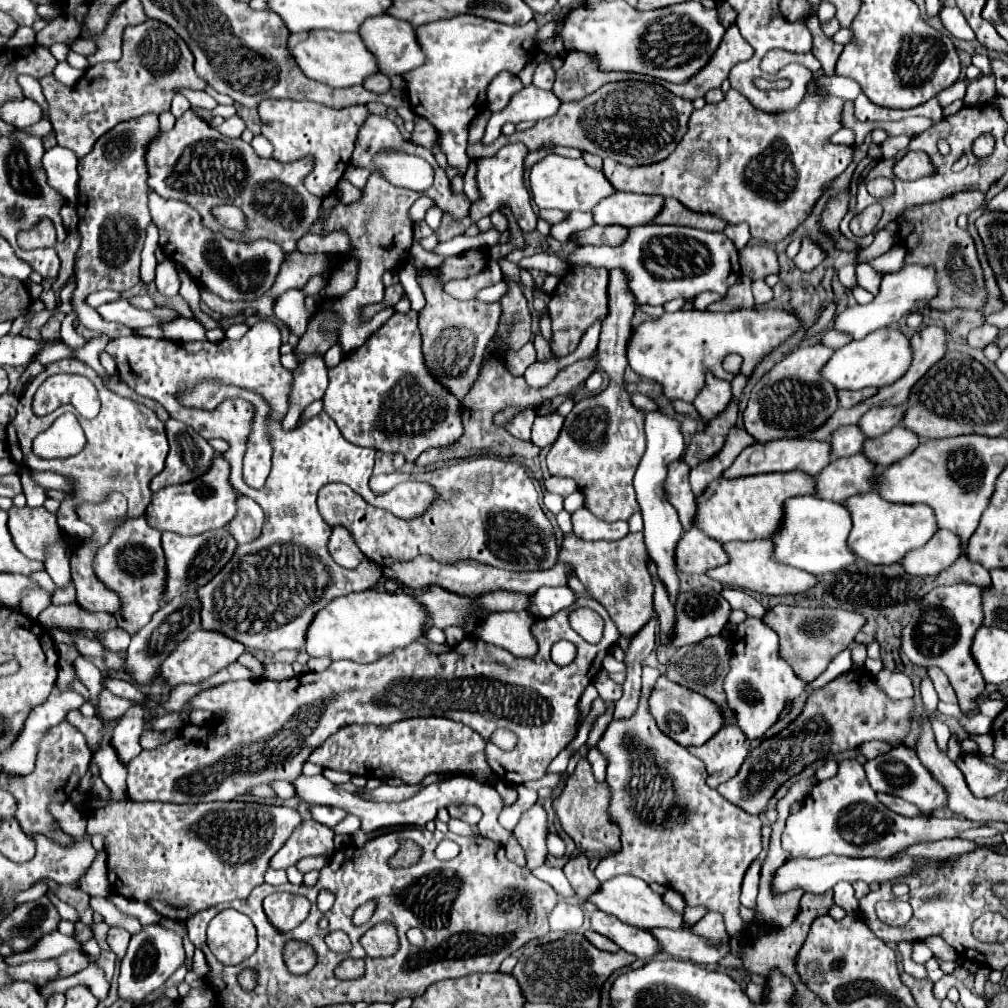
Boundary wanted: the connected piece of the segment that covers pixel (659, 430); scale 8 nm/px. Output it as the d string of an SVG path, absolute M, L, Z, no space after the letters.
M652 411L646 415L646 453L638 465L638 471L634 475L634 489L638 495L640 511L644 517L644 543L650 559L656 563L658 569L658 579L662 585L668 589L668 597L672 605L676 605L678 589L680 589L680 579L678 579L678 569L676 569L676 545L682 537L682 525L678 521L678 513L674 505L668 501L664 481L668 473L668 465L672 461L678 461L684 451L684 437L680 433L678 421L662 411Z

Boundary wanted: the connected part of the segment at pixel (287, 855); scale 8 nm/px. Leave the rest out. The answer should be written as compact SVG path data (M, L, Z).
M304 821L292 837L284 843L284 847L270 859L272 869L288 869L296 865L300 859L310 855L328 855L334 851L332 843L334 831L326 825L320 825L316 821Z

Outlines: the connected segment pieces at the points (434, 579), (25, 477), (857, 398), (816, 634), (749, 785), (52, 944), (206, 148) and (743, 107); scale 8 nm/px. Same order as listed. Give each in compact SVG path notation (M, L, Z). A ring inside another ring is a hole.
M420 555L414 561L408 563L392 563L383 567L383 576L401 581L411 589L438 585L454 593L462 593L466 597L478 597L492 589L508 589L508 591L520 591L520 593L536 593L540 587L562 587L568 585L568 577L572 575L572 567L568 563L556 563L552 569L546 571L534 571L534 573L514 573L506 569L496 569L492 565L480 565L478 561L456 561L456 563L438 563L430 555Z
M22 473L20 479L22 479L22 487L24 487L24 495L26 495L28 507L42 507L44 501L48 499L48 495L46 495L48 489L44 489L40 485L34 485L30 473Z
M866 387L866 389L858 389L858 391L850 391L850 389L844 389L844 391L838 391L838 399L840 399L840 407L844 409L850 409L854 405L858 405L860 401L876 395L878 389L876 387Z
M778 605L770 609L764 621L780 637L780 657L788 661L794 673L806 683L814 681L820 673L824 673L828 663L850 643L854 643L856 633L866 623L864 617L842 609L804 609L804 607L788 607L788 605Z
M852 669L848 673L842 673L826 687L812 693L802 715L794 723L790 723L778 735L766 739L760 745L760 749L754 749L746 757L736 777L722 783L718 787L718 793L726 797L730 803L738 805L740 809L758 815L760 811L764 811L766 803L784 781L800 773L806 765L810 765L816 759L836 755L838 751L854 749L872 739L886 741L892 747L902 745L908 733L910 711L912 711L912 699L904 701L888 699L874 685L872 673L864 669Z
M54 931L54 933L48 933L40 939L40 943L34 947L34 951L28 951L28 953L17 953L9 957L5 957L5 962L8 965L20 965L26 963L26 961L32 961L32 959L48 959L55 958L68 951L78 951L78 953L84 953L88 957L90 963L94 963L96 959L92 955L88 955L82 945L72 939L72 937L66 937L62 935L60 931Z
M186 111L170 131L158 131L148 145L148 187L162 197L180 199L192 205L208 225L218 225L212 217L212 207L216 205L236 205L248 217L248 235L252 237L268 237L270 241L278 243L284 251L296 251L296 241L304 237L312 223L318 219L318 211L322 199L308 193L304 187L304 177L310 173L314 159L302 157L300 161L280 163L276 159L262 159L256 155L252 145L244 143L242 139L224 137L218 129L210 127L204 119L200 119L194 111Z
M814 79L814 93L806 93L804 99L796 109L790 109L788 113L760 113L742 93L736 89L730 89L726 93L726 99L720 103L706 103L702 109L696 109L690 117L690 129L674 149L674 153L668 155L668 159L658 161L656 165L638 165L638 167L626 167L612 159L604 159L602 173L608 181L620 191L634 191L634 193L648 193L648 195L662 195L662 197L674 197L682 205L686 205L692 211L698 213L712 213L718 215L732 225L736 223L748 223L750 233L754 239L764 239L768 243L778 243L784 237L788 237L810 213L810 209L816 205L822 185L830 179L838 177L852 161L852 149L846 145L834 145L830 137L842 129L842 107L844 101L840 97L834 97L826 93L818 81ZM694 151L710 151L720 159L720 169L710 177L698 177L690 171L686 171L686 159Z

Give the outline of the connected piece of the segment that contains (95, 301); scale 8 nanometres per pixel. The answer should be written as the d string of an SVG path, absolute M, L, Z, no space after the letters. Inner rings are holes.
M94 291L86 297L86 305L90 307L100 307L102 303L110 303L110 301L116 301L120 295L116 291Z

